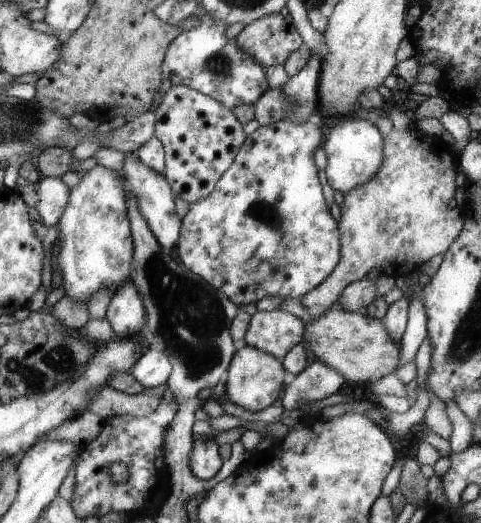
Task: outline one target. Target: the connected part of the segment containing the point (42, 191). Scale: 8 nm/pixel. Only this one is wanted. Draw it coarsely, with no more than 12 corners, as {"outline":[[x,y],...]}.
{"outline":[[58,177],[38,181],[33,218],[50,227],[62,216],[69,189]]}

